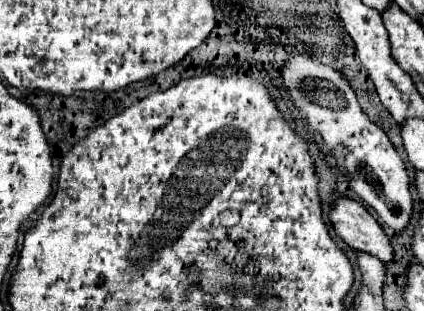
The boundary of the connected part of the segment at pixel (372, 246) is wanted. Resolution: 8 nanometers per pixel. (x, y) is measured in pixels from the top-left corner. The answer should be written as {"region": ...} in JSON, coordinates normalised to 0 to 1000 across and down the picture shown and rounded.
{"region":[[[795,630],[776,695],[790,746],[818,791],[842,810],[866,810],[899,842],[927,836],[927,797],[913,752],[847,650],[823,643],[818,630]]]}

